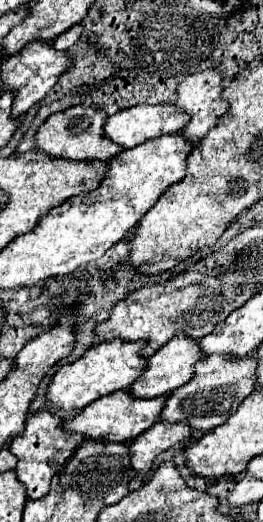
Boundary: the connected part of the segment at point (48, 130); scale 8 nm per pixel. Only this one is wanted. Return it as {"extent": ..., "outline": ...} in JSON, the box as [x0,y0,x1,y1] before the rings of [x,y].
{"extent":[37,106,123,160],"outline":[[[73,106],[65,112],[57,112],[45,120],[45,124],[37,132],[37,148],[55,156],[55,158],[69,158],[69,160],[111,160],[119,152],[123,152],[121,146],[105,138],[103,126],[105,126],[107,114],[103,108],[97,106]]]}

